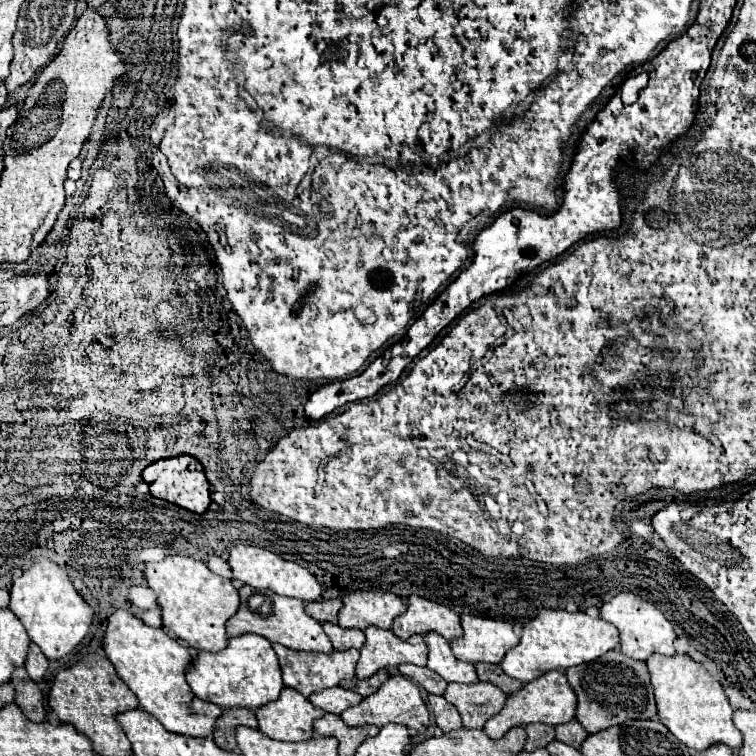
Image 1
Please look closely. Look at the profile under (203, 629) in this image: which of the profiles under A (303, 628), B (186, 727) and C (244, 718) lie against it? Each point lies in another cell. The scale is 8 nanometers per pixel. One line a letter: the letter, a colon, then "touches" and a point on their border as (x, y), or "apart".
A: touches (233, 614)
B: touches (176, 637)
C: apart

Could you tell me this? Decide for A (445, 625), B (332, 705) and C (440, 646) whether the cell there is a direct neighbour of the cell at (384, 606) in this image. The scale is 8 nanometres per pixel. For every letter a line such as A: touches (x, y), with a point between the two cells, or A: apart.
A: touches (399, 614)
B: apart
C: apart

